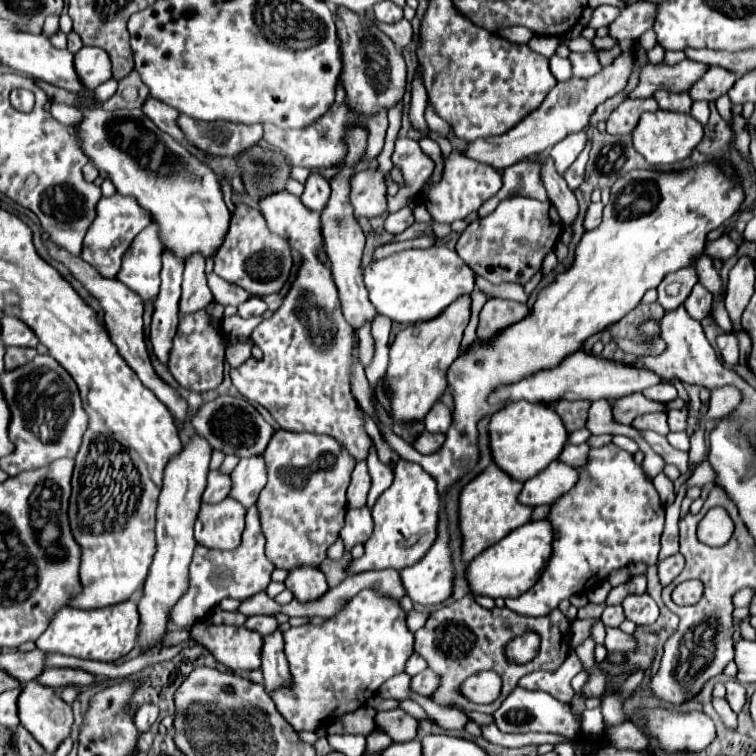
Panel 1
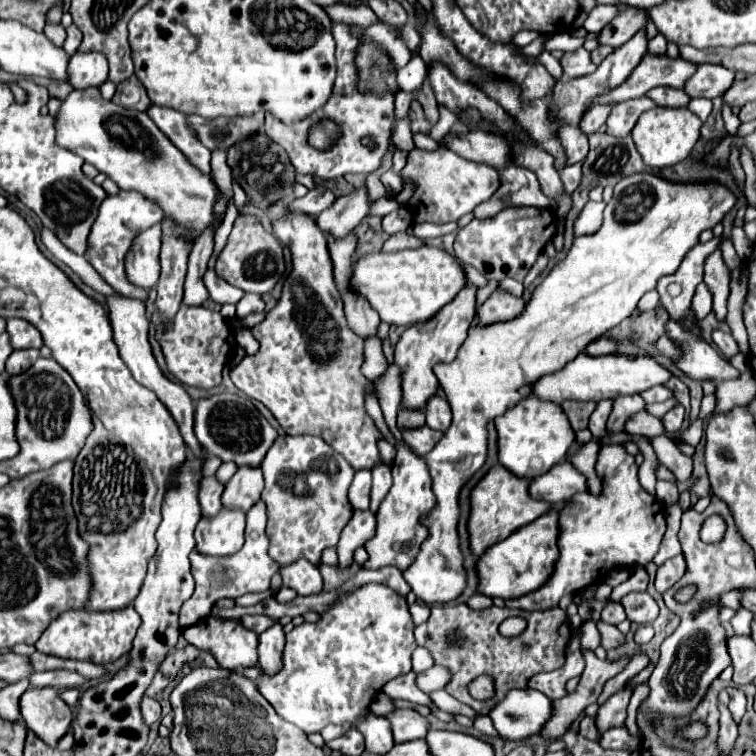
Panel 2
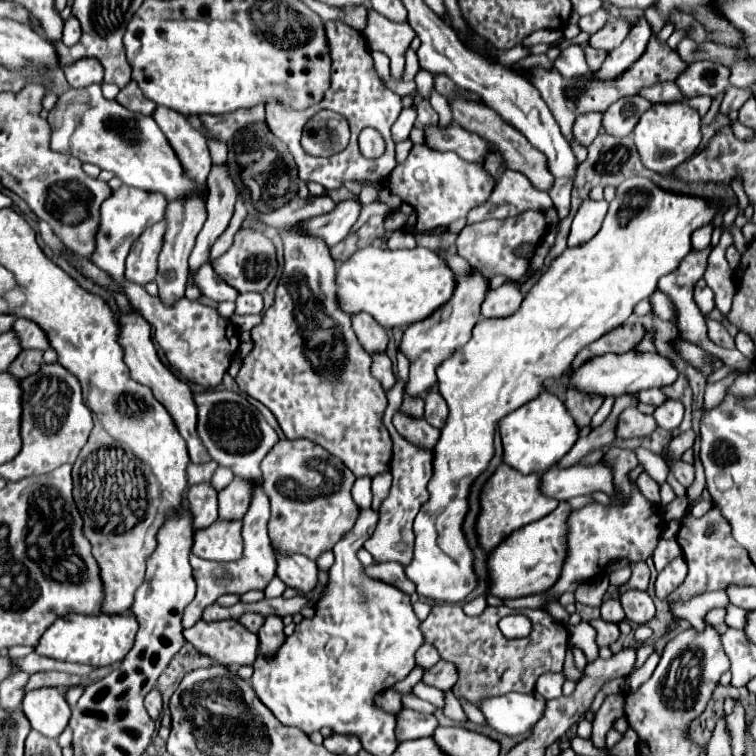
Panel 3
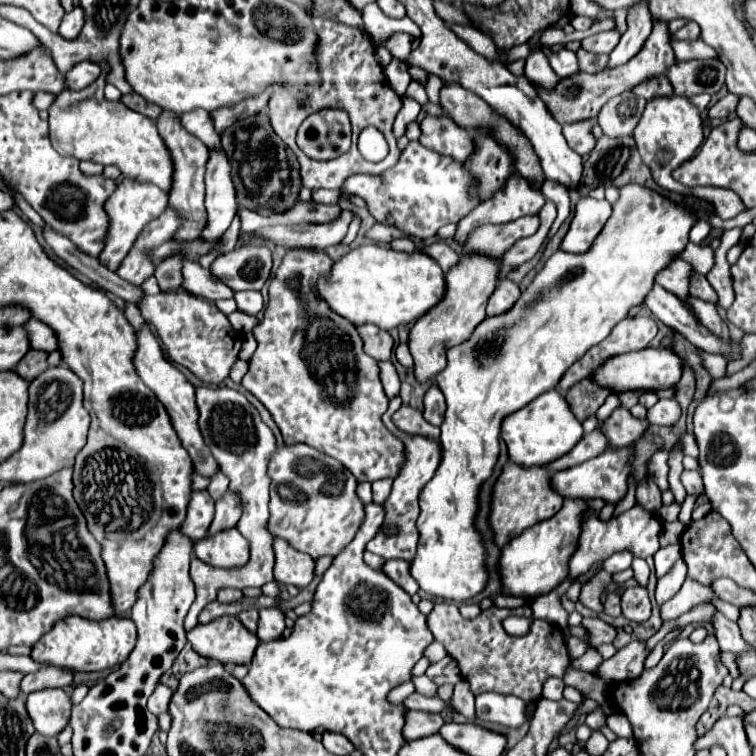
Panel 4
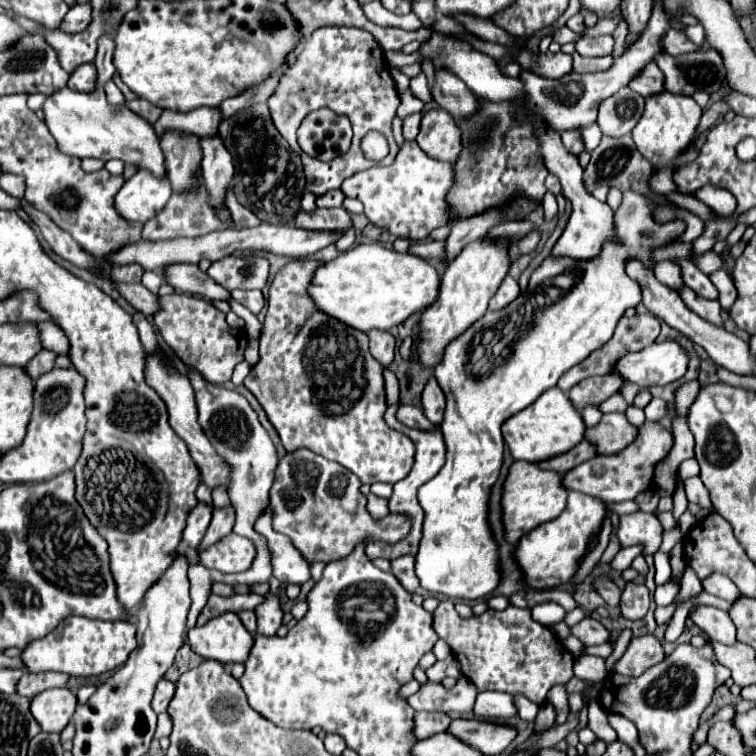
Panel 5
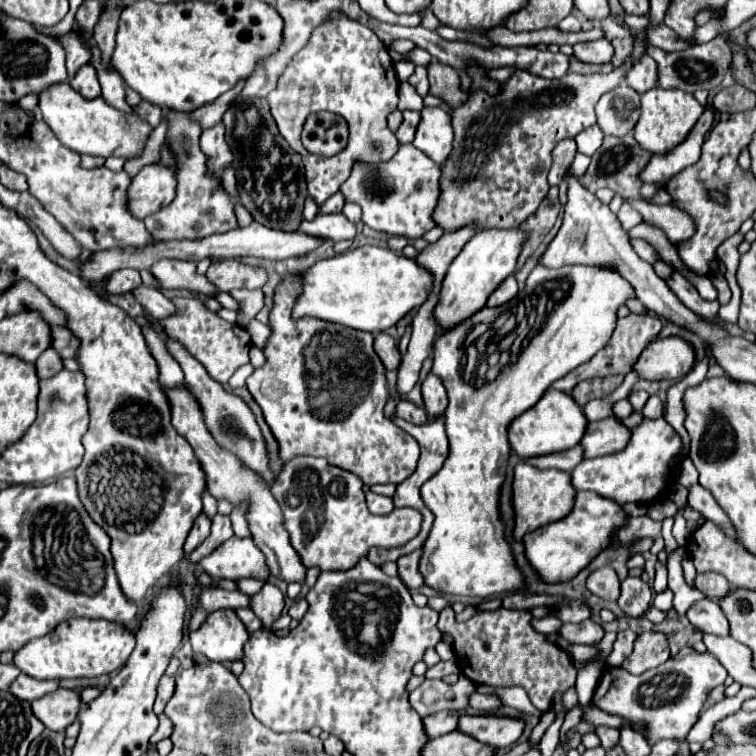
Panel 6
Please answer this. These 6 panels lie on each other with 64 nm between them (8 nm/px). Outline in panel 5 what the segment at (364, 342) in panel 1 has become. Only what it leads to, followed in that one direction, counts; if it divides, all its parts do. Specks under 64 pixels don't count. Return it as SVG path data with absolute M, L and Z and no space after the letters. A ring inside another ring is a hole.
M384 368L384 386L386 386L386 398L388 398L388 404L398 402L398 396L400 396L400 384L398 384L396 374L394 374L390 368Z

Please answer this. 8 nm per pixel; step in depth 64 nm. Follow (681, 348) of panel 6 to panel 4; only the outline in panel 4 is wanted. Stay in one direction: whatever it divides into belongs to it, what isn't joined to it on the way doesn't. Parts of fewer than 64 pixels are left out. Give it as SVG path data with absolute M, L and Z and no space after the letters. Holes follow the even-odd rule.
M644 348L638 352L618 354L612 358L606 358L598 370L590 376L598 386L608 388L610 392L628 392L628 390L660 390L670 388L680 380L682 374L682 360L668 348Z

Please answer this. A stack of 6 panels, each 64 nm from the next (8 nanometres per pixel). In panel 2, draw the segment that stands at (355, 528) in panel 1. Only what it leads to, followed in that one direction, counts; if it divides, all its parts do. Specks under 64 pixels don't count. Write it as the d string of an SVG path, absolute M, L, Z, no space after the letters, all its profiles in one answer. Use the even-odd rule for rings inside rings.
M354 510L350 522L346 524L346 530L342 530L340 542L338 542L338 566L344 568L352 562L352 554L358 546L364 546L374 536L376 520L370 510Z

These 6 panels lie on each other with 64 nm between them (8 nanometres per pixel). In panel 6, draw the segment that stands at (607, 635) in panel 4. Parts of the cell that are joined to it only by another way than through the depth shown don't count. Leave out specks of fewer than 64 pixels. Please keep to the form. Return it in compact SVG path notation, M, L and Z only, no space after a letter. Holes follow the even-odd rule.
M590 618L580 624L564 624L560 630L560 636L570 644L598 644L602 640L602 634L602 626Z

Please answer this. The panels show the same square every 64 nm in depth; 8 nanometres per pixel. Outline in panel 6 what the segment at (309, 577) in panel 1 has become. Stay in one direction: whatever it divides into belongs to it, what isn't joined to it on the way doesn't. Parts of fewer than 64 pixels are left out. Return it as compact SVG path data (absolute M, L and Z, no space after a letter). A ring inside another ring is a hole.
M186 386L164 388L164 392L168 396L170 410L172 410L172 426L176 428L176 432L180 436L184 436L190 442L190 446L192 446L192 450L194 450L194 454L196 454L196 458L198 458L198 462L206 474L206 490L214 498L228 498L232 504L238 504L240 500L248 500L248 524L250 524L252 540L264 552L270 574L276 576L278 580L284 580L284 582L304 582L306 580L306 566L302 566L298 552L290 546L290 538L288 538L286 530L282 530L280 506L278 506L278 502L274 502L270 488L254 472L246 470L242 466L242 462L238 462L234 458L234 454L222 450L214 442L214 438L210 438L210 432L206 430L206 424L202 422L202 410Z

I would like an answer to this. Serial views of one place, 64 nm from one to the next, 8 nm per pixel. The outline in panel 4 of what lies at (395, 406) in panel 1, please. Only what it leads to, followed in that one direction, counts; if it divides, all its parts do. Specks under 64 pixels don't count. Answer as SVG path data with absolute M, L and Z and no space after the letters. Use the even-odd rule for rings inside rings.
M462 256L458 266L454 266L448 272L446 298L434 310L430 310L430 314L424 314L422 320L418 320L408 334L408 348L414 358L414 376L420 384L432 380L434 374L444 370L446 352L452 346L466 342L470 334L474 332L474 328L478 326L478 322L486 318L484 314L486 300L494 292L496 282L498 282L498 264L490 262L490 258L486 260L486 258L464 258Z

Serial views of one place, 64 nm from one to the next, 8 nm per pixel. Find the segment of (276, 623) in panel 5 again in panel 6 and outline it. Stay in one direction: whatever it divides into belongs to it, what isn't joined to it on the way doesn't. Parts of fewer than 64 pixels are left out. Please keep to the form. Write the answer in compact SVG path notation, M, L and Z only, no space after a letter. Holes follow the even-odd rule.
M264 584L262 592L252 596L254 602L250 604L250 608L254 610L254 614L260 618L262 628L270 630L272 624L276 622L276 618L280 618L282 608L284 608L284 594L280 592L280 588L272 586L272 584Z

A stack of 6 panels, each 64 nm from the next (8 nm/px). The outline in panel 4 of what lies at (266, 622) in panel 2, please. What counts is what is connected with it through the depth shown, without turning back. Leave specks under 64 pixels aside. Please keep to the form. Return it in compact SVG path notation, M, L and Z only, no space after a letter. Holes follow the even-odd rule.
M246 610L242 614L238 614L240 622L250 630L250 632L256 632L256 626L258 626L258 610Z

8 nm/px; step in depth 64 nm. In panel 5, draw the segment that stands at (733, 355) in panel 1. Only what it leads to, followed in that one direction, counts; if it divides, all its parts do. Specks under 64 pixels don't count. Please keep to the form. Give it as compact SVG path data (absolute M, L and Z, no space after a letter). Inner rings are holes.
M684 286L684 290L680 290L680 296L682 296L682 300L684 300L684 304L692 310L692 312L696 312L700 318L704 318L706 322L710 322L710 324L714 324L714 326L724 326L724 322L722 322L722 316L720 316L720 304L716 302L716 300L706 300L706 298L700 298L700 296L696 296L688 286Z

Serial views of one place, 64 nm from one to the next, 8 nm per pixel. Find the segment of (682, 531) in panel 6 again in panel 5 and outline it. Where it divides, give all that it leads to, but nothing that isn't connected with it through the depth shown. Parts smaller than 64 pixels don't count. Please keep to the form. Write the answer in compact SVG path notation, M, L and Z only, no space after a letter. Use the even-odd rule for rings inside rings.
M676 476L676 490L674 490L674 518L676 518L676 522L678 522L680 514L686 510L686 506L688 506L688 500L684 494L682 480L680 480L680 476Z

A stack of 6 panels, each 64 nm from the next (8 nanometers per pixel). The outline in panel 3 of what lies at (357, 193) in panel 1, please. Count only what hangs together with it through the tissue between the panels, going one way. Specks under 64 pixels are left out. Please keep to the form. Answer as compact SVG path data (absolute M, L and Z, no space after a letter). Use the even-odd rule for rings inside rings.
M342 200L340 204L336 204L336 208L332 212L316 216L308 222L300 222L300 226L306 232L324 238L328 246L334 246L348 236L350 228L354 226L354 222L360 216L360 210L362 210L362 206L358 200Z

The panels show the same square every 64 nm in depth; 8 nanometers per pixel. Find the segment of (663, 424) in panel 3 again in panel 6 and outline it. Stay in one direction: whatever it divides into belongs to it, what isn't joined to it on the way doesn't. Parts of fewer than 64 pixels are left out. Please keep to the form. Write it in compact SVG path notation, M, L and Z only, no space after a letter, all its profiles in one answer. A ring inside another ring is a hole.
M650 396L650 400L642 408L642 414L644 414L644 418L662 418L662 414L664 414L662 400L658 396Z

